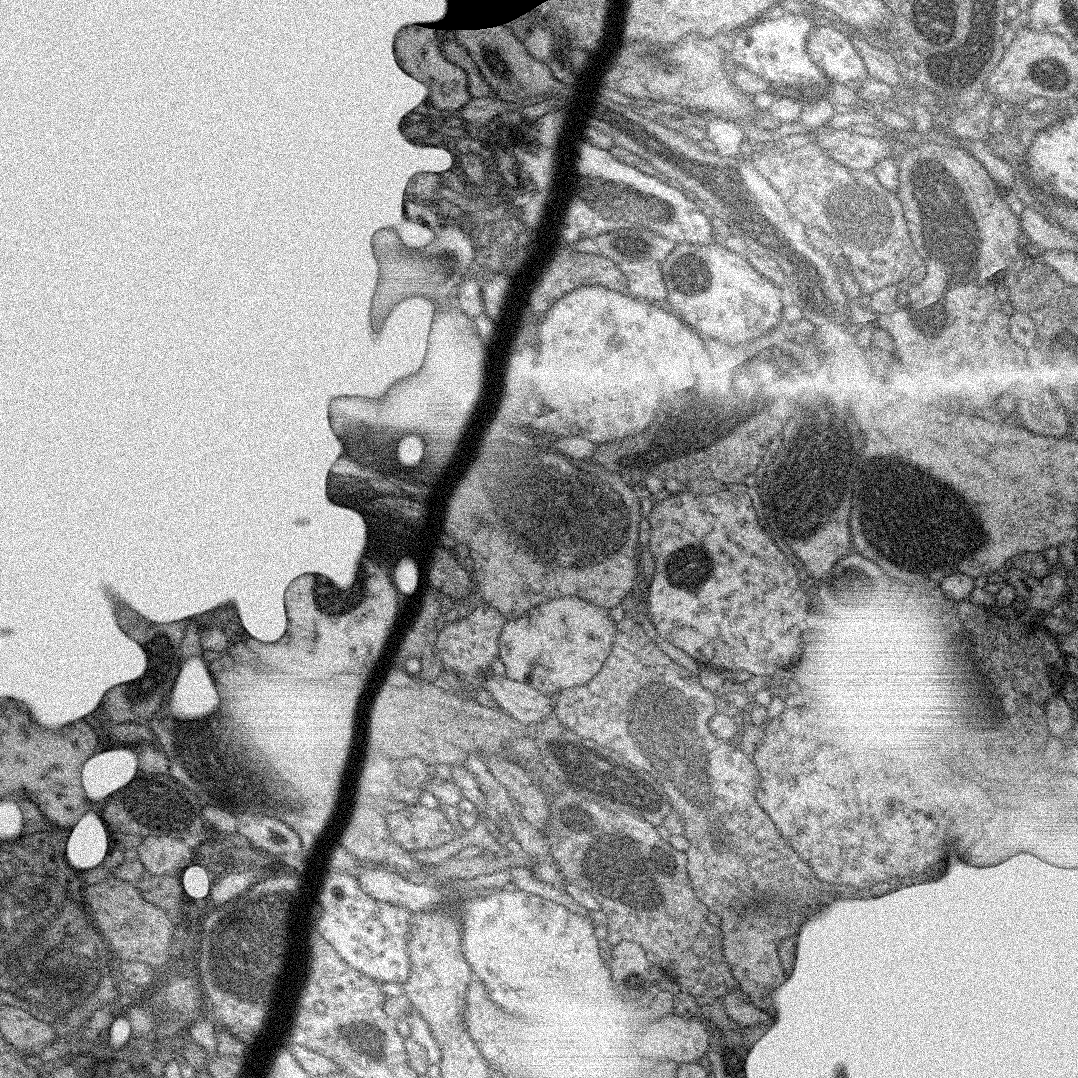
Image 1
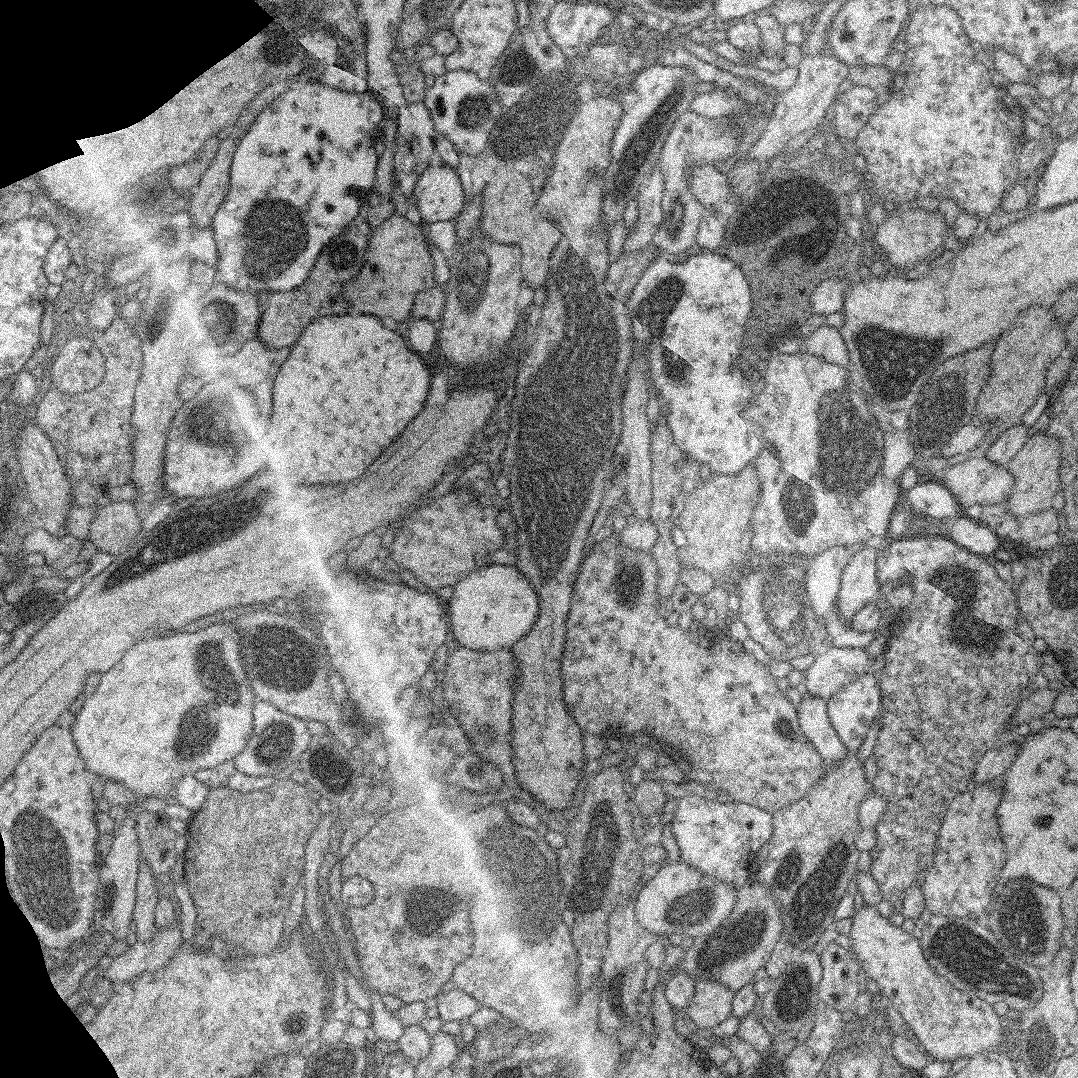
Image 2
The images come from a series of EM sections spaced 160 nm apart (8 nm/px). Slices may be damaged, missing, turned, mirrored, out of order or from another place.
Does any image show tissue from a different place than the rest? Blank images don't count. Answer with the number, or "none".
none

